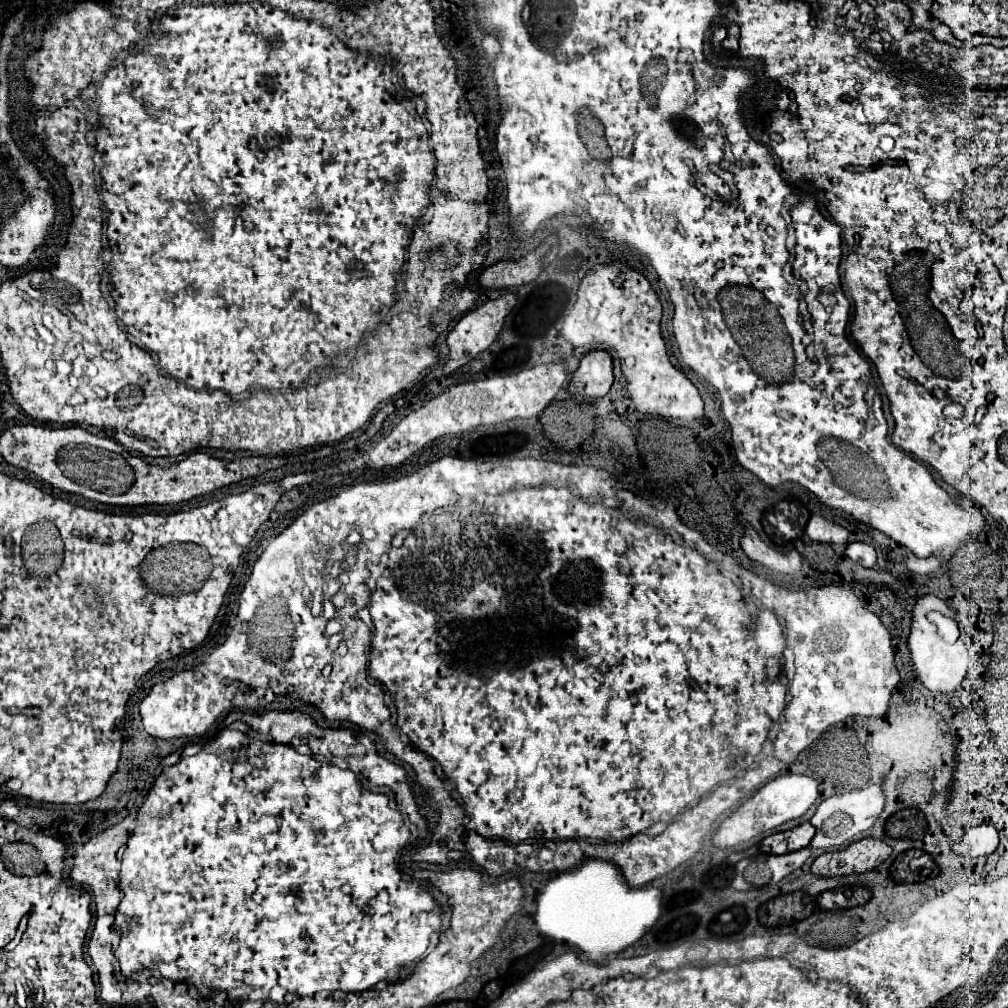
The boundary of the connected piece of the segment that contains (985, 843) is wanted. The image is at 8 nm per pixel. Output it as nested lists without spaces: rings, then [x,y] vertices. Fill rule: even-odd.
[[[982,823],[974,829],[970,829],[956,845],[954,853],[964,855],[964,857],[980,857],[980,855],[990,855],[998,847],[998,831],[994,825]]]

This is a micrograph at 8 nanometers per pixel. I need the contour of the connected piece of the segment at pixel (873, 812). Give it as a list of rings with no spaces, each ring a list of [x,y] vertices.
[[[870,785],[866,789],[852,789],[834,797],[828,797],[820,803],[820,807],[816,809],[814,817],[810,819],[810,823],[816,827],[816,835],[810,843],[810,847],[818,847],[818,849],[828,849],[828,847],[838,847],[846,841],[852,839],[852,835],[858,835],[866,829],[870,829],[878,815],[884,809],[884,793],[880,789],[880,785]]]

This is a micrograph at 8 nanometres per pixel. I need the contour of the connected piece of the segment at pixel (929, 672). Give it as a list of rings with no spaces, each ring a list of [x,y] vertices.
[[[924,595],[916,601],[914,611],[912,611],[912,633],[908,637],[908,647],[910,647],[910,655],[912,655],[912,663],[916,665],[918,677],[922,679],[922,683],[930,689],[930,691],[940,691],[940,693],[950,693],[954,689],[958,689],[966,677],[966,671],[970,667],[970,653],[968,647],[962,641],[956,643],[946,643],[940,635],[936,625],[926,617],[928,611],[942,611],[952,615],[952,609],[946,605],[946,601],[938,599],[936,595]]]

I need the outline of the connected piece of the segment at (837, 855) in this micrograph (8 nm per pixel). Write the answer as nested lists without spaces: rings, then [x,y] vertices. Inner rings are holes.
[[[860,839],[856,843],[850,843],[848,847],[832,853],[820,855],[812,871],[820,877],[838,877],[838,875],[850,875],[850,873],[866,873],[874,867],[878,867],[886,857],[890,857],[892,847],[886,845],[880,839]]]

